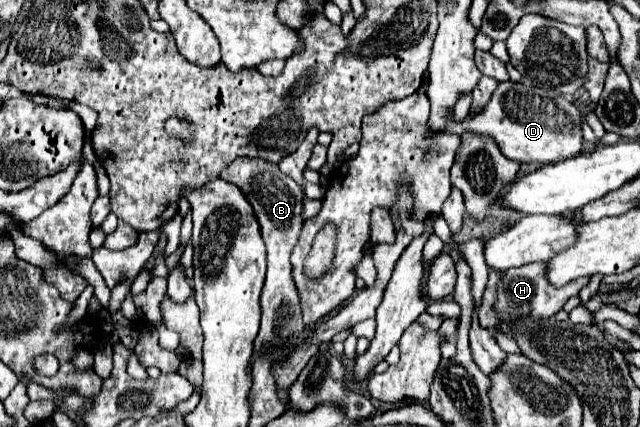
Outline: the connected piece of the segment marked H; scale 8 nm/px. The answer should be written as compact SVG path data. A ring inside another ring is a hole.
M528 263L524 267L510 269L510 271L504 273L502 283L498 285L498 301L496 301L494 309L496 309L498 317L500 317L500 321L516 319L516 317L522 317L522 315L548 319L550 315L558 313L570 297L578 295L578 291L582 287L586 287L588 281L590 281L590 277L574 279L574 281L570 281L564 287L554 287L548 281L548 267L546 267L546 263Z

